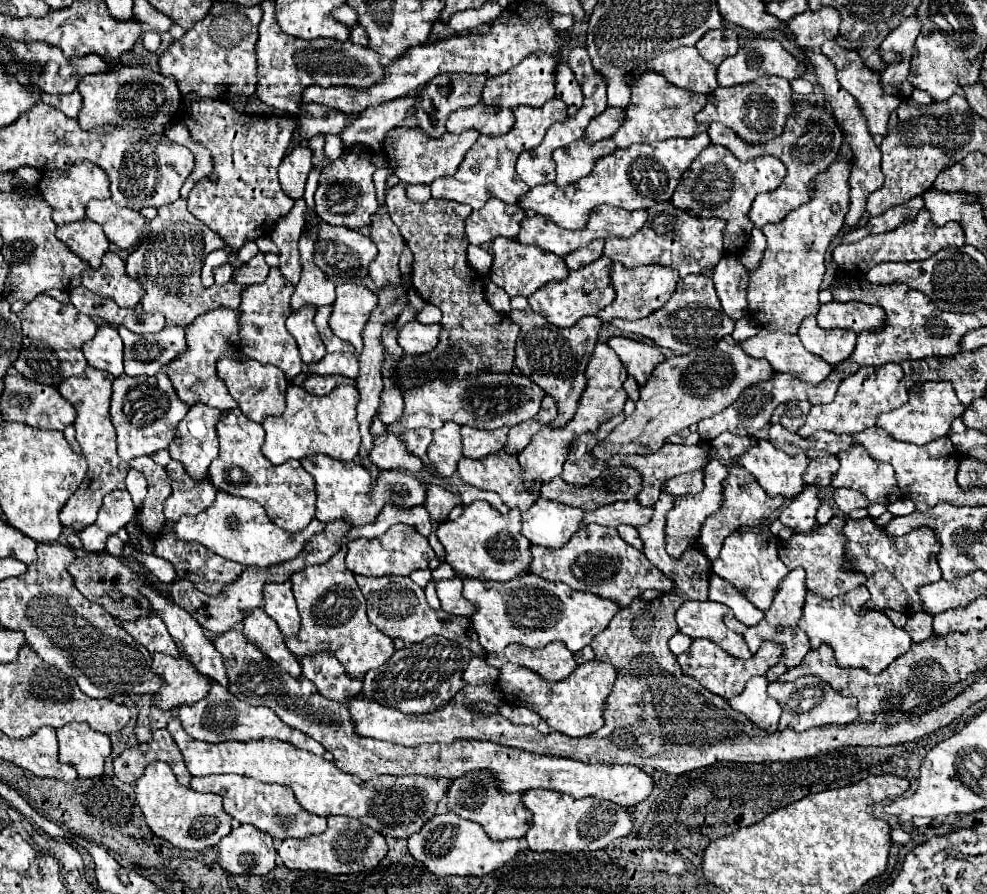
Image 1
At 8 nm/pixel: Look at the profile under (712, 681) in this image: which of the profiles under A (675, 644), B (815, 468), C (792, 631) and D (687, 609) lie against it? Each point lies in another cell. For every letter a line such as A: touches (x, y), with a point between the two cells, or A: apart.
A: touches (686, 649)
B: apart
C: touches (780, 657)
D: touches (722, 648)

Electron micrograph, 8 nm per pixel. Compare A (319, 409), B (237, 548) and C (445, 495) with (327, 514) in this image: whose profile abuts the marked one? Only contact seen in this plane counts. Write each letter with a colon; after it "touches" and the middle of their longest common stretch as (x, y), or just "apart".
A: touches (329, 457)
B: touches (320, 520)
C: touches (425, 495)

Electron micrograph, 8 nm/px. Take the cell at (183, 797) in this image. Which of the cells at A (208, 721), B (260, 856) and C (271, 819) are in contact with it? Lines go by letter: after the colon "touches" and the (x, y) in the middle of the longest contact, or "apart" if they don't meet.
A: apart
B: touches (226, 835)
C: touches (221, 801)

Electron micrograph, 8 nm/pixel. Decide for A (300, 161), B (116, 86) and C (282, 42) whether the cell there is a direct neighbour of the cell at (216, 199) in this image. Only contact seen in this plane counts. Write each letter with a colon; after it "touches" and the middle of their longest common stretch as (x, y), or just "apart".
A: touches (278, 179)
B: touches (177, 108)
C: touches (298, 120)

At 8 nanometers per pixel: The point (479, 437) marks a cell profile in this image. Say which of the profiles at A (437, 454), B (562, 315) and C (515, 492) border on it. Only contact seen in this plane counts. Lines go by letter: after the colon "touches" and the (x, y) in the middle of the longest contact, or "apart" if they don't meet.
A: touches (461, 441)
B: apart
C: touches (483, 456)

